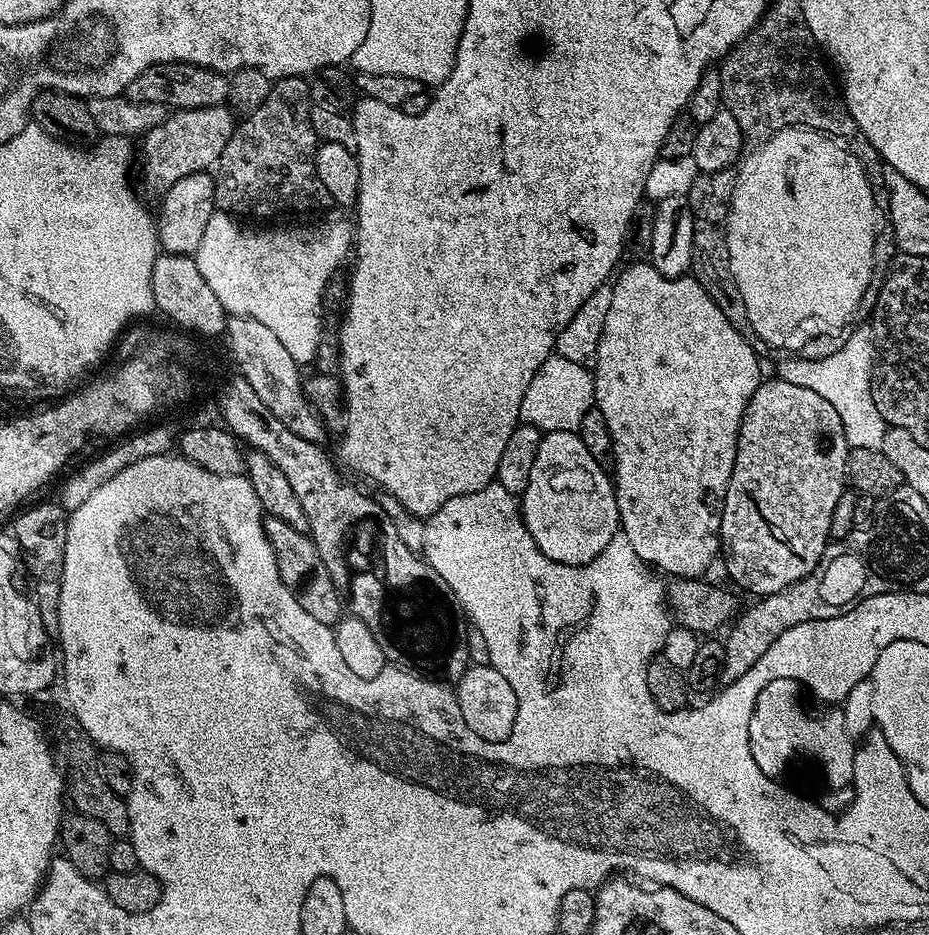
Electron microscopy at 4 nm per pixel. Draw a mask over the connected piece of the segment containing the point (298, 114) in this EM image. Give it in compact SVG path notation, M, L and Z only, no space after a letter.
M305 77L273 80L266 102L237 123L214 165L214 198L219 211L237 218L257 216L257 221L264 222L267 216L283 212L329 207L326 186L316 173L318 137L310 122L311 101L312 89Z

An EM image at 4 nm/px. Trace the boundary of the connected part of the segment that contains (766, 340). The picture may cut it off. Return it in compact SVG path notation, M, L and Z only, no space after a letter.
M784 132L784 136L776 136L768 148L760 148L760 152L756 152L756 156L744 164L744 176L740 176L740 188L736 188L736 204L732 204L732 252L724 252L724 268L728 268L728 280L732 280L736 296L740 296L745 325L749 329L757 326L759 340L780 354L800 346L812 334L830 330L842 322L858 302L868 276L876 276L876 266L871 261L872 196L868 196L868 192L872 192L872 164L864 168L864 176L860 176L860 164L856 164L856 160L852 160L852 156L840 148L840 144L832 144L832 140L824 140L824 136L812 136L812 132Z

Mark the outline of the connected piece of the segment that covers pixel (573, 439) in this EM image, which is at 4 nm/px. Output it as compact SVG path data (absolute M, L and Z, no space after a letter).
M545 432L541 435L538 454L534 454L534 467L530 469L530 482L526 482L526 490L519 497L519 502L520 517L524 519L526 530L530 534L530 538L538 546L538 550L546 558L550 558L554 562L565 564L566 566L582 566L586 562L598 558L598 554L602 554L602 550L606 550L606 546L610 546L610 538L614 538L614 534L621 531L620 511L618 510L616 489L613 481L610 479L609 473L604 472L602 466L598 466L598 462L594 462L594 458L590 458L590 450L586 450L586 446L582 446L582 442L576 432Z

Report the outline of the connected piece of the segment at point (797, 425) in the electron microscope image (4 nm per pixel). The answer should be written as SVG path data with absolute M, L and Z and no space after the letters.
M765 379L756 387L744 411L734 470L720 515L720 552L728 567L728 576L737 584L737 589L745 588L756 598L774 594L816 568L830 543L830 518L834 515L834 506L838 506L838 498L842 498L846 490L850 451L842 430L842 418L838 418L838 410L834 410L826 398L814 394L814 390L806 390L806 386L771 379Z

